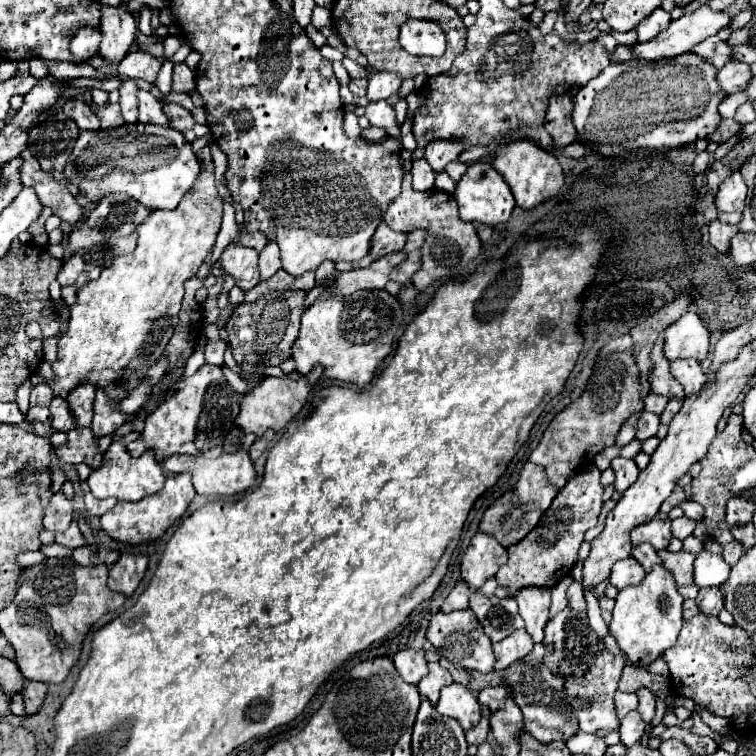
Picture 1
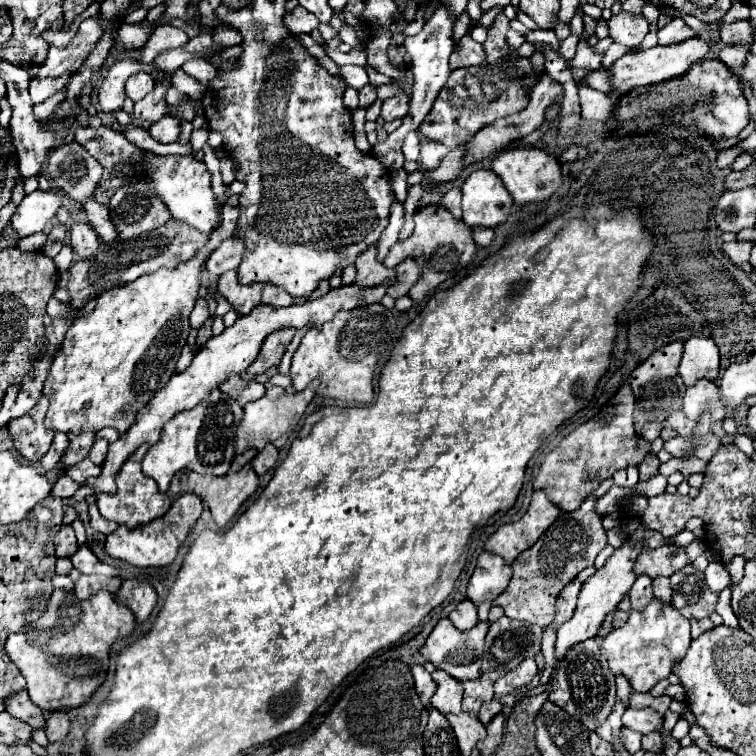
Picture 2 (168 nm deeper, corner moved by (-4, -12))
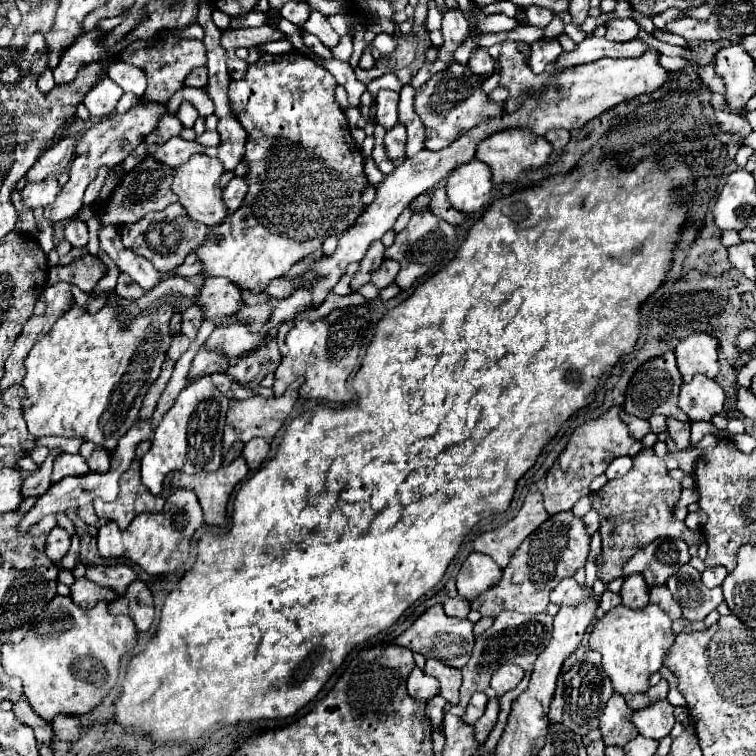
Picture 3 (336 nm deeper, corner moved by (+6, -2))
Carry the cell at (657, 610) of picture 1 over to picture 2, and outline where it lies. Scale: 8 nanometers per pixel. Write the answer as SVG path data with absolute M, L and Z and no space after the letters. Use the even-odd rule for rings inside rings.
M652 600L644 612L630 612L624 626L614 628L600 644L610 670L614 674L626 676L634 692L650 692L660 680L672 674L674 664L678 664L690 648L690 622L674 608L660 600Z

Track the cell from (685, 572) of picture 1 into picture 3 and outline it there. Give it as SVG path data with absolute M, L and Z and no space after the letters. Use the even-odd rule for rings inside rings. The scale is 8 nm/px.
M690 564L680 566L680 570L668 578L666 586L680 604L686 620L704 620L708 612L716 610L716 606L724 600L722 588L704 586L700 572Z

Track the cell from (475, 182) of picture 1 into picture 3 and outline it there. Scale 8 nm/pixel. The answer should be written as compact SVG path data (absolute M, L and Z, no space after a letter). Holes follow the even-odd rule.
M476 158L458 166L446 182L446 194L450 204L464 214L482 212L490 202L490 192L492 192L490 168L478 162Z

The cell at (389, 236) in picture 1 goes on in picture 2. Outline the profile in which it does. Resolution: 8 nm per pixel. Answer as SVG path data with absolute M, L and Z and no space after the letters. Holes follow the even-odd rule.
M370 246L366 252L362 252L356 262L356 280L354 284L356 286L362 286L362 288L370 288L370 286L378 286L378 284L384 284L386 280L392 280L394 278L394 270L388 270L384 264L380 264L376 260L376 246Z

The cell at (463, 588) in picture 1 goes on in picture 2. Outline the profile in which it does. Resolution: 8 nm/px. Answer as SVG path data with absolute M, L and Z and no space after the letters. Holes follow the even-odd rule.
M462 600L452 612L450 620L458 630L470 630L478 624L478 614L476 614L476 604L470 600Z

